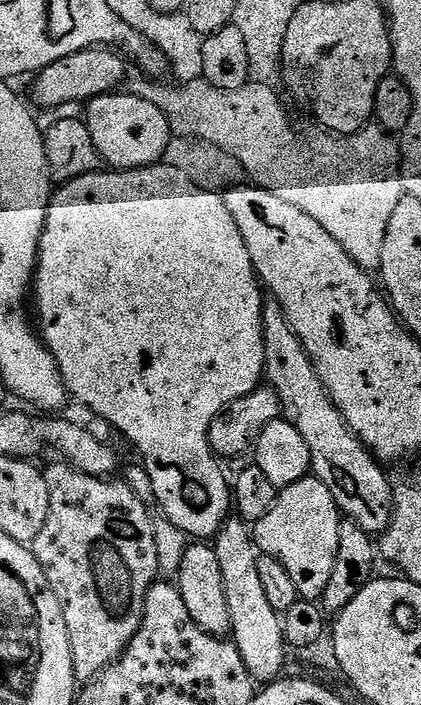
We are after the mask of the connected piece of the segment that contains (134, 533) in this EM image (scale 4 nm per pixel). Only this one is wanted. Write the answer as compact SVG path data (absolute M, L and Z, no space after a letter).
M55 462L49 468L43 469L46 478L46 486L50 490L50 514L46 514L46 526L42 526L42 531L38 533L38 538L30 545L32 553L38 558L38 566L42 566L42 574L46 574L46 582L50 582L50 590L54 590L54 598L58 598L58 606L62 606L62 618L66 618L66 634L70 638L70 658L74 666L74 674L77 681L87 682L95 680L104 669L109 668L115 660L120 659L129 642L138 634L142 626L144 617L144 607L146 606L146 594L152 585L157 583L160 571L158 570L158 553L154 546L154 526L146 506L138 502L134 490L128 487L127 483L115 484L115 479L101 478L82 474L77 468L73 468L67 462Z

